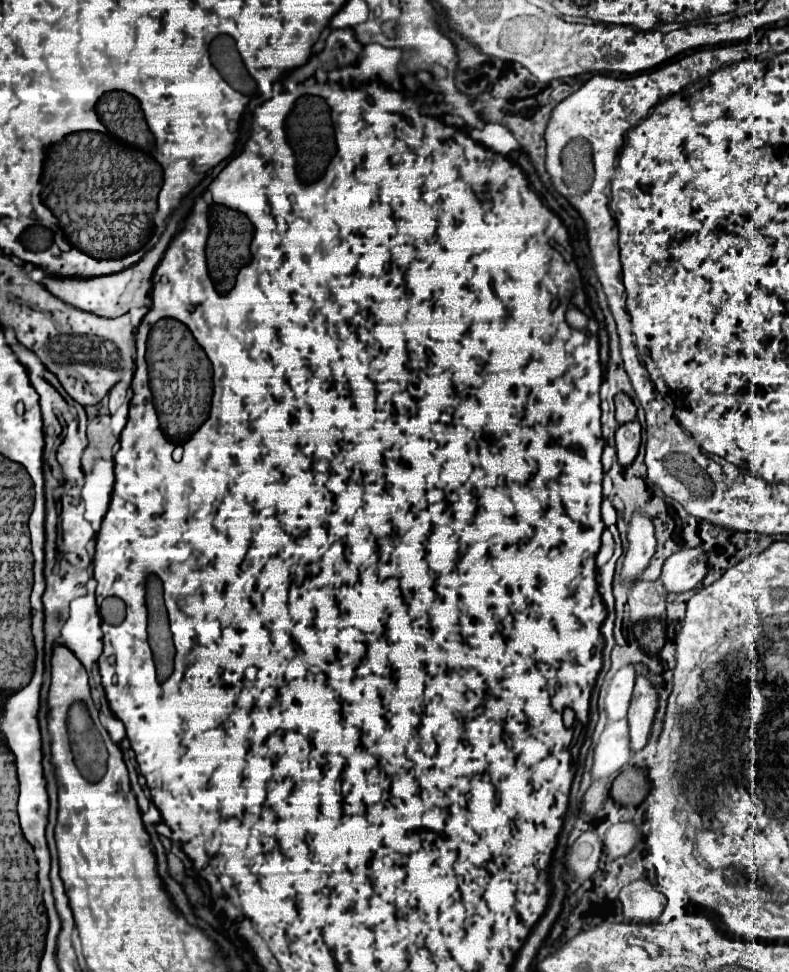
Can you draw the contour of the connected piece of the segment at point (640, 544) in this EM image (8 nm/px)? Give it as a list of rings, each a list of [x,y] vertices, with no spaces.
[[[634,512],[630,528],[628,528],[628,552],[624,556],[624,568],[622,568],[622,578],[626,580],[636,580],[644,568],[648,566],[650,558],[656,552],[656,536],[654,536],[654,524],[652,520],[642,514]]]

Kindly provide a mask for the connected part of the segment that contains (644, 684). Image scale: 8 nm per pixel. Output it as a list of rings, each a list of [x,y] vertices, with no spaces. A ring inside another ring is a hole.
[[[646,674],[636,676],[636,688],[628,710],[628,724],[630,724],[630,742],[632,752],[638,752],[646,746],[654,716],[658,710],[658,692]]]

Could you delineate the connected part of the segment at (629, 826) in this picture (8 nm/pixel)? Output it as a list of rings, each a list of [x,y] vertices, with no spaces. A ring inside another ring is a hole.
[[[632,822],[614,824],[604,836],[604,852],[608,858],[620,858],[630,854],[638,842],[644,840],[640,828]]]

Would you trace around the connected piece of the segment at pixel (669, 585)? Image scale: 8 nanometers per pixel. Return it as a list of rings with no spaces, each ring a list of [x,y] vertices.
[[[684,548],[672,554],[662,568],[662,584],[668,592],[688,592],[708,574],[708,558],[702,548]]]

